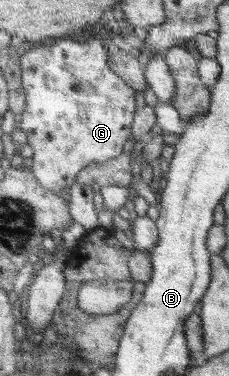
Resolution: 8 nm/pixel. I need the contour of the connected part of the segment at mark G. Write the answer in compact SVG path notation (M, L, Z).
M55 38L29 45L22 48L20 64L26 103L20 126L26 133L27 144L33 150L33 157L27 165L44 190L61 194L62 190L71 188L80 172L92 163L106 162L123 153L122 147L131 135L137 111L135 90L109 67L109 51L100 38L85 42Z

